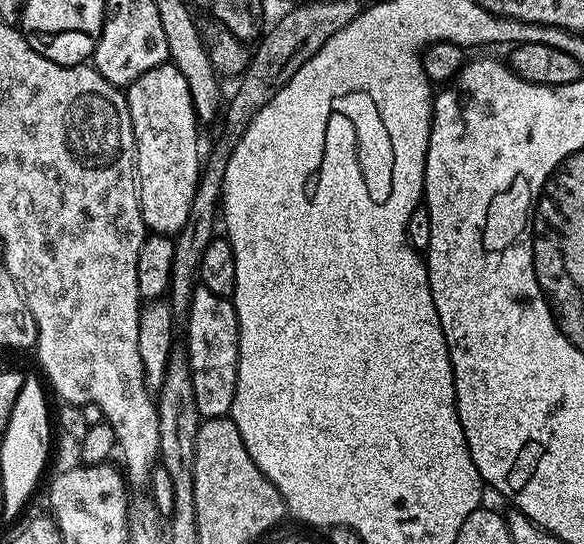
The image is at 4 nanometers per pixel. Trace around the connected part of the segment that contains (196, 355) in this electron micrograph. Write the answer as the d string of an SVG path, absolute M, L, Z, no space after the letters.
M200 285L194 287L187 325L189 325L187 350L191 385L195 385L195 405L199 405L202 420L226 418L235 401L239 357L239 325L232 298L219 297L211 293L211 289Z

